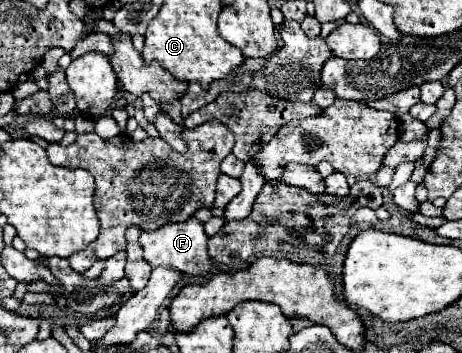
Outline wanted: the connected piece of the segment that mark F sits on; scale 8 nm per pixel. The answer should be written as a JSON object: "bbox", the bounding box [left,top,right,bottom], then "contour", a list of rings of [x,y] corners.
{"bbox":[140,217,210,275],"contour":[[[190,217],[182,223],[168,223],[154,231],[144,231],[140,235],[140,245],[144,249],[144,259],[152,267],[172,267],[182,271],[184,275],[204,275],[210,269],[210,255],[208,255],[208,235],[204,231],[202,221]]]}

